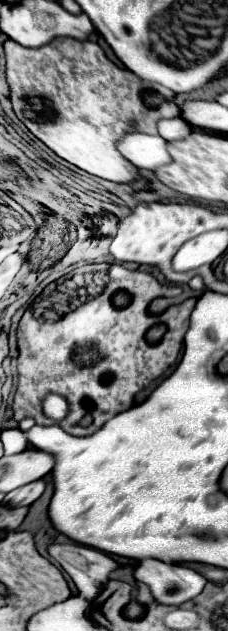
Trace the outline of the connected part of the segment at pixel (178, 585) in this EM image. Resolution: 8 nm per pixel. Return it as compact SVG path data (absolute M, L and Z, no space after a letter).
M141 560L135 568L135 578L149 586L159 604L169 606L181 606L195 598L207 584L207 580L195 570L161 560Z

